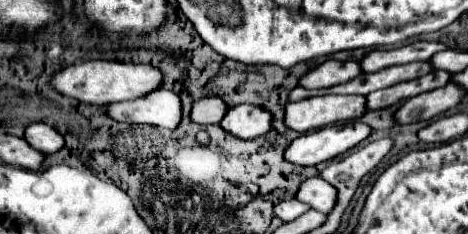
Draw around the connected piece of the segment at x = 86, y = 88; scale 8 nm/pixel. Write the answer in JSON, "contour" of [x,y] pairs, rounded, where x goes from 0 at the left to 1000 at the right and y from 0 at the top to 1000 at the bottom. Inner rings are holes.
{"contour":[[[179,261],[120,303],[107,338],[111,380],[128,406],[167,423],[184,449],[231,449],[248,432],[269,432],[282,415],[299,415],[325,380],[338,380],[346,355],[346,312],[325,278],[274,278],[248,261]]]}

